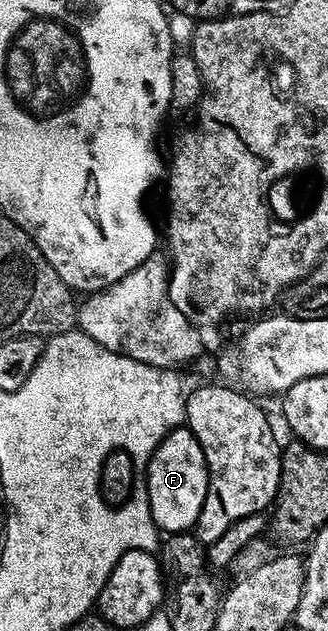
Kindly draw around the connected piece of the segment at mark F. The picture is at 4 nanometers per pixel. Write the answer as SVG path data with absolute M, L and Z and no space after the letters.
M179 425L165 435L144 470L143 489L158 530L169 536L192 531L199 520L199 512L203 512L203 500L209 487L209 469L203 448L189 431L188 425Z

